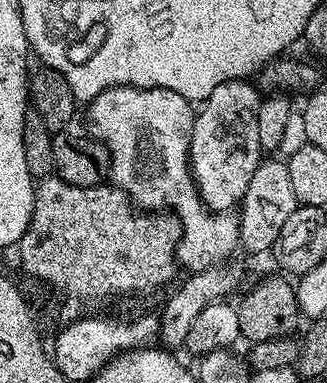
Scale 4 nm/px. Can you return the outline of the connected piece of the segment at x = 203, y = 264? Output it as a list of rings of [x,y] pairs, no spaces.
[[[116,85],[107,91],[103,91],[99,95],[95,95],[95,99],[88,102],[85,113],[85,121],[89,124],[87,129],[88,136],[93,137],[99,143],[103,143],[103,147],[107,147],[109,152],[109,176],[108,180],[117,188],[121,189],[129,196],[129,200],[137,206],[141,211],[172,211],[176,213],[179,223],[181,224],[181,238],[177,244],[177,263],[182,270],[189,273],[198,273],[207,267],[215,267],[216,265],[228,262],[233,252],[238,252],[241,236],[239,235],[240,220],[238,214],[233,211],[210,211],[201,199],[201,193],[197,190],[197,184],[193,182],[193,172],[189,169],[189,144],[191,143],[191,135],[193,134],[193,118],[195,116],[194,106],[183,95],[179,95],[170,89],[144,89],[143,87],[135,87],[134,85]]]

